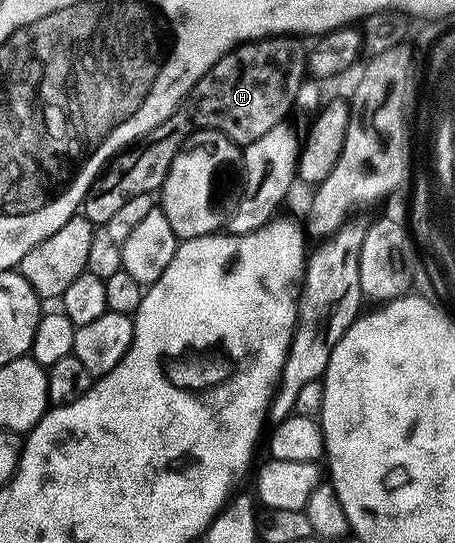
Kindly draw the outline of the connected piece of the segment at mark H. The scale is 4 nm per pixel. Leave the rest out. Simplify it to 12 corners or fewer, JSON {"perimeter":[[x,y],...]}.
{"perimeter":[[304,40],[241,43],[89,185],[109,221],[160,190],[194,131],[246,145],[284,122]]}

